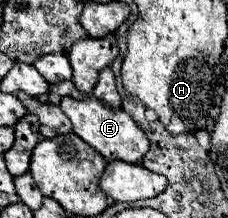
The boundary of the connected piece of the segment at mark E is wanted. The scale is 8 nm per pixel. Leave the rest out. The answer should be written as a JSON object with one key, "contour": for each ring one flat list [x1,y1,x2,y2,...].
{"contour":[[67,96,61,100,61,110,69,116,73,124,73,132,107,160,123,160,123,162,139,164,149,150,149,138,143,134,143,130,139,130,139,126,135,126,131,116,121,108,111,108,103,102,95,102,95,98,91,96,87,96,85,100,75,100]]}

